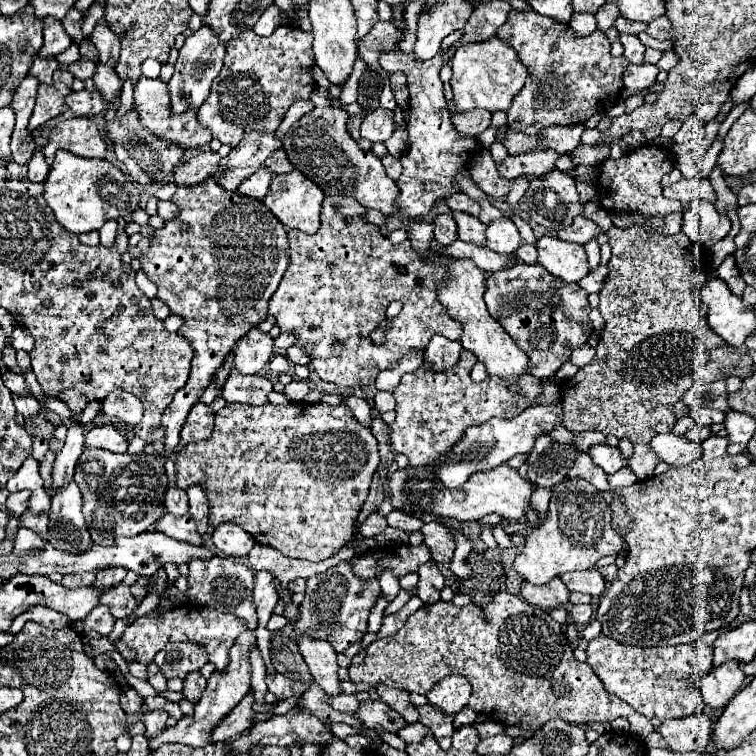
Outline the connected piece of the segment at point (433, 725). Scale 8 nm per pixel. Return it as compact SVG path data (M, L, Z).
M425 703L421 707L417 707L419 715L421 715L421 723L429 727L429 731L435 735L437 743L447 751L451 747L451 735L455 731L453 727L453 715L447 715L443 711L439 711L435 705Z

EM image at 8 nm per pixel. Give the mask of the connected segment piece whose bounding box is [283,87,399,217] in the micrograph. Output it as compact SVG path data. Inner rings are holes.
M317 87L313 91L313 103L315 109L307 115L303 115L283 137L283 149L289 157L289 161L295 165L295 169L303 171L305 177L309 177L313 183L317 183L325 195L353 195L357 201L361 201L363 207L367 209L377 209L379 213L383 213L385 217L391 217L395 213L395 201L399 197L399 187L393 179L387 177L381 159L373 155L373 151L363 151L347 133L347 117L349 113L343 109L335 109L331 107L329 99L327 99L327 91L323 87Z

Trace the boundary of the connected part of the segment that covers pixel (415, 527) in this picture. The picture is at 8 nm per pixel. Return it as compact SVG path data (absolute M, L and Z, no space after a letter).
M391 511L391 515L387 517L387 521L389 521L391 527L403 529L403 531L407 531L407 533L419 531L419 529L425 525L419 517L411 517L411 515L407 515L407 513L395 513L395 511Z

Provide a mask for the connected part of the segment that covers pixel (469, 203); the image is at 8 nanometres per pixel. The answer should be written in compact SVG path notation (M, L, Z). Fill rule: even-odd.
M453 193L451 197L447 197L447 199L445 199L445 203L447 203L447 207L449 207L453 213L461 211L461 213L479 215L479 211L481 211L479 203L475 203L473 199L469 199L465 193Z

